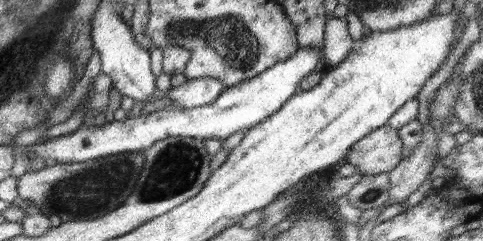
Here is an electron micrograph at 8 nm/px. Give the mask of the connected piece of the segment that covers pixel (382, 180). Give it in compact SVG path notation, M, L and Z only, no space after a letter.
M388 172L362 175L361 180L347 193L348 203L360 211L383 208L390 198Z

